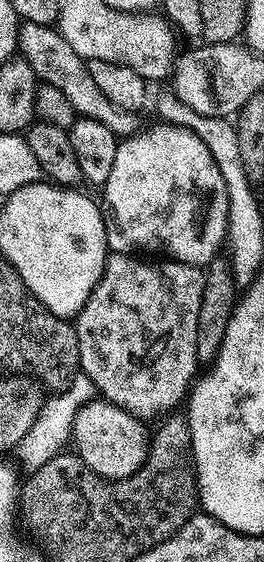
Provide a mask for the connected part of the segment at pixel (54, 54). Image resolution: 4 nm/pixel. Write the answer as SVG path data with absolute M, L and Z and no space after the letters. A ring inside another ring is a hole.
M22 22L19 27L19 55L35 69L41 83L55 85L55 89L59 89L71 100L71 105L75 105L78 116L103 121L103 125L107 125L107 129L111 129L111 133L119 137L128 137L138 133L138 116L132 111L124 111L111 105L111 101L103 97L99 85L95 85L95 80L91 78L88 62L83 57L79 57L79 53L75 53L75 49L71 49L67 41L63 41L56 26L48 23ZM29 53L43 55L43 57L27 57Z

